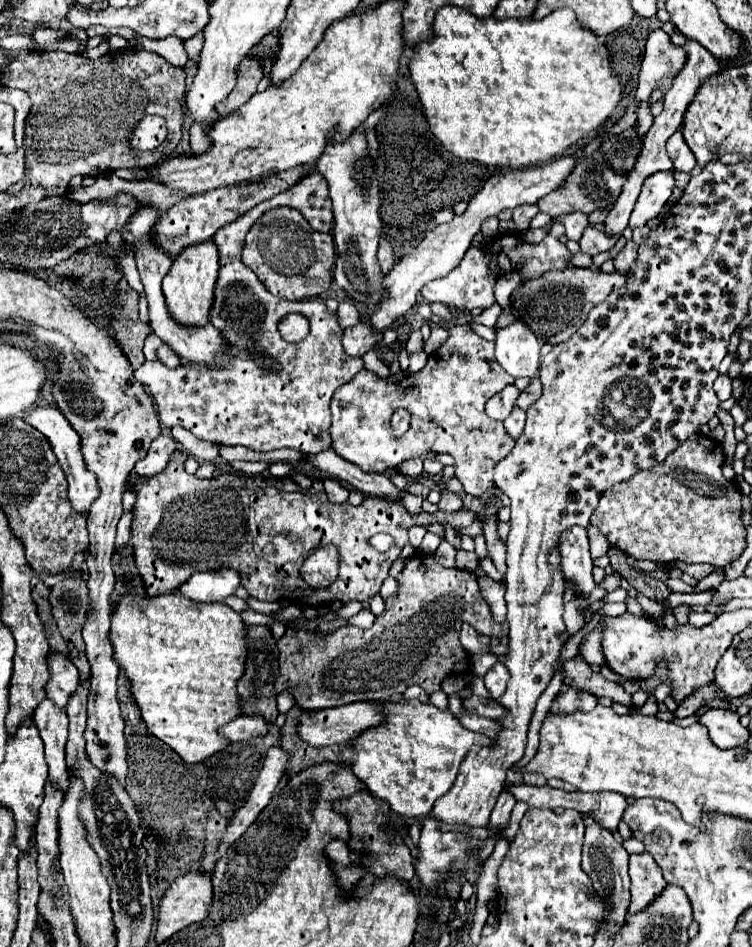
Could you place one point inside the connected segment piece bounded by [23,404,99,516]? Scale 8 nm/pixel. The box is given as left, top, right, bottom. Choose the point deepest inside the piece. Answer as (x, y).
(83, 490)

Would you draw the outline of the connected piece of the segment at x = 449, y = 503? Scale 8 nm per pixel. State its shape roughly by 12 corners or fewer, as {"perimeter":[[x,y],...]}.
{"perimeter":[[449,490],[441,492],[439,510],[457,512],[463,502]]}

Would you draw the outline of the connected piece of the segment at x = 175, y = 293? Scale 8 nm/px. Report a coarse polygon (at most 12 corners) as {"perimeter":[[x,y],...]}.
{"perimeter":[[215,242],[183,248],[163,278],[171,316],[207,326]]}

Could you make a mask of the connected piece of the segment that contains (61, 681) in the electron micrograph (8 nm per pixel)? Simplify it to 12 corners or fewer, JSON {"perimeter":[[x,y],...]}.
{"perimeter":[[51,652],[47,698],[65,708],[79,672],[65,654]]}

